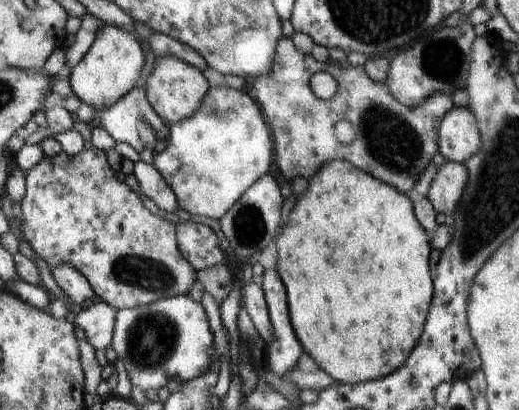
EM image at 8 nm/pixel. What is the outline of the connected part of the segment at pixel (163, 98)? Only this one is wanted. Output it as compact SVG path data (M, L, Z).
M173 56L156 59L154 69L143 88L146 91L147 101L151 104L154 112L168 126L191 117L199 109L209 91L207 79L203 76L202 71Z

